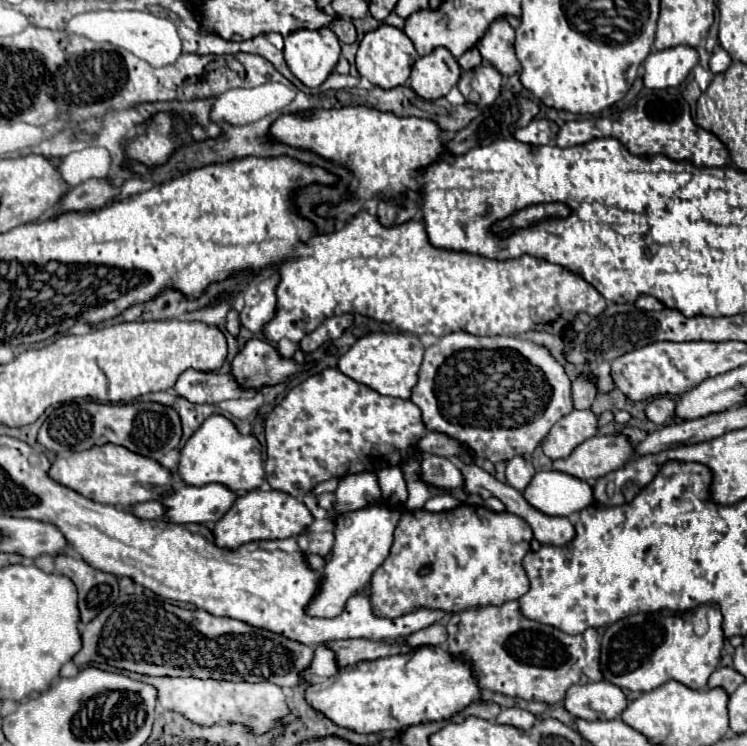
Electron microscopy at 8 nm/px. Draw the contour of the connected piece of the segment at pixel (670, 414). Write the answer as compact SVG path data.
M657 398L647 404L647 418L655 424L669 424L675 418L675 400L673 398Z

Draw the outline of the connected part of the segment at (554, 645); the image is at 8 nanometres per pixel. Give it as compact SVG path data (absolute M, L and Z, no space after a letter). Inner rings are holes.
M517 600L453 614L447 632L447 650L473 664L483 690L557 704L573 684L603 680L603 674L599 674L599 634L595 628L569 636L549 624L525 618Z

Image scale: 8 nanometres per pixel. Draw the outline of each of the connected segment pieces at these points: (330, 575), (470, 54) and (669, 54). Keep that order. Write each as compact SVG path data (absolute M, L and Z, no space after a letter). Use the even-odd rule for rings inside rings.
M383 502L365 506L363 510L343 512L335 518L335 546L333 546L335 556L331 552L329 562L323 570L323 582L319 586L319 592L307 608L309 616L333 618L343 610L349 596L365 590L367 582L371 580L371 574L389 556L389 548L393 544L393 532L401 514L403 508L395 508L393 504Z
M477 48L467 50L467 52L459 58L459 66L461 66L463 70L471 70L471 68L475 68L475 66L479 66L479 64L481 64L481 54L479 54Z
M671 46L667 50L653 50L643 66L645 88L671 88L679 86L699 62L699 54L691 46Z

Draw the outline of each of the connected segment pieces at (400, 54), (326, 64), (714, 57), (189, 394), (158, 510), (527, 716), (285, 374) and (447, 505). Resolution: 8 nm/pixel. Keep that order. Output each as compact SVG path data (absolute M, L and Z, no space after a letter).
M381 24L379 28L367 32L363 36L363 40L359 42L355 64L363 78L367 78L371 84L387 90L387 88L395 88L395 86L401 86L407 82L407 78L411 74L411 66L417 58L419 58L417 50L413 46L413 42L407 38L407 34L403 34L403 30L389 26L389 24Z
M327 26L319 30L295 30L285 36L285 62L309 88L317 88L337 66L341 46Z
M717 46L717 48L713 50L713 54L711 54L711 60L709 60L711 72L715 72L715 74L725 72L725 70L729 68L729 64L731 64L731 56L729 56L721 46Z
M185 370L175 384L175 392L195 404L217 404L233 398L253 398L257 394L257 390L243 390L243 386L231 378L231 372L215 374L197 370Z
M143 502L143 504L131 506L129 510L131 510L135 516L139 516L139 518L149 518L149 520L153 520L153 518L165 518L165 512L167 512L167 508L165 508L163 502Z
M503 708L501 714L497 716L497 724L509 724L521 730L529 730L535 724L535 720L537 718L531 712L521 708Z
M249 340L233 360L235 378L249 388L263 388L265 384L279 384L297 374L297 364L283 358L269 342Z
M437 494L437 496L433 496L433 498L429 498L425 502L425 510L429 510L429 512L445 512L445 510L453 510L459 504L461 502L457 498L453 498L451 494Z

